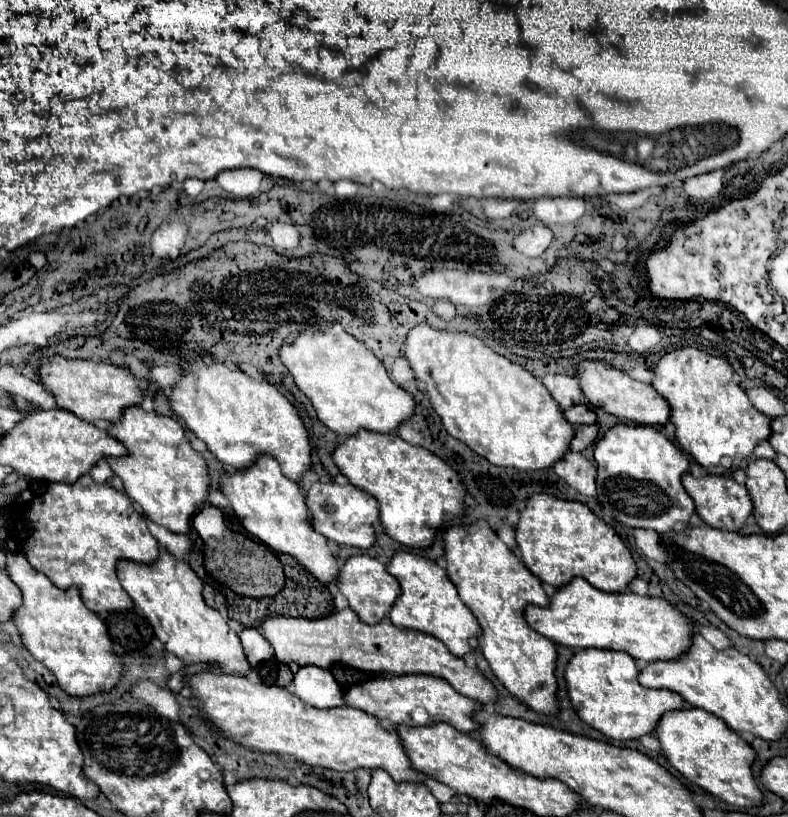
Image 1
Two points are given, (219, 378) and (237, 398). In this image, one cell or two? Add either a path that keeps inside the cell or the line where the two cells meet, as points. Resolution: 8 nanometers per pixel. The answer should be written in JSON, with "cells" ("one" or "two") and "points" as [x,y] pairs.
{"cells":"one","points":[[223,389]]}

